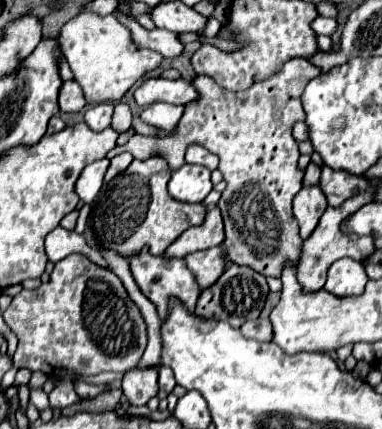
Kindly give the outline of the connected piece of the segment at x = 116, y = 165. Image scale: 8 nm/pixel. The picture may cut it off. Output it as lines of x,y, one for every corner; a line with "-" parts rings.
121,153
121,155
115,155
115,157
111,159
111,165
109,165
107,173
105,173
105,183
103,183
103,189
101,189
99,195
105,193
109,181
111,181
115,175
119,175
121,171
125,171
125,169
131,165
131,161
133,161
133,155
131,155
131,153

